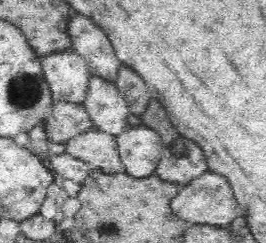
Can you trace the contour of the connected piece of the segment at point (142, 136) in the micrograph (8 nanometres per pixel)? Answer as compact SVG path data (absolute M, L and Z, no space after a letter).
M127 124L115 138L123 171L137 179L155 173L164 148L155 130Z

